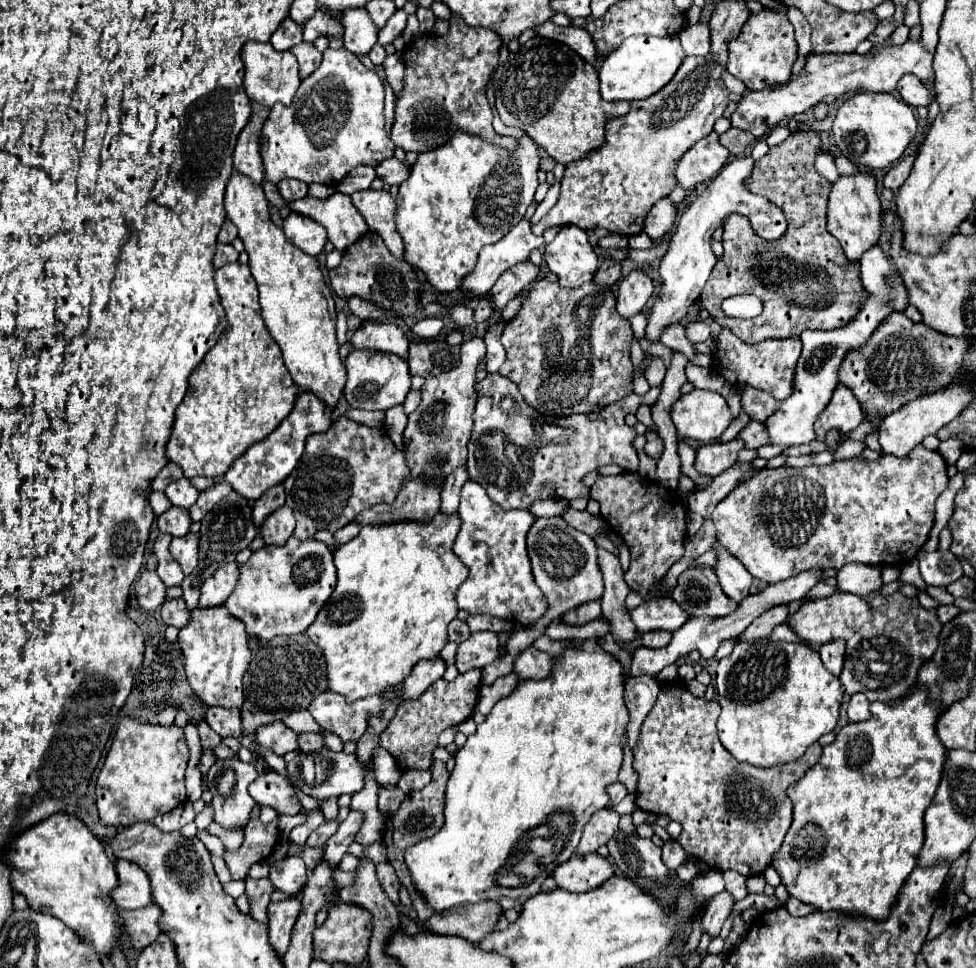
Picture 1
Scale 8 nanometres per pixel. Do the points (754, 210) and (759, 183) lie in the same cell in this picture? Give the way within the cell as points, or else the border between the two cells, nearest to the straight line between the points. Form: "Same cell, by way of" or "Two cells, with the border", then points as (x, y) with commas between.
Two cells, with the border (782, 211), (771, 201), (768, 201), (768, 199), (761, 195), (756, 195), (746, 187), (746, 181), (750, 179), (753, 173), (755, 162)

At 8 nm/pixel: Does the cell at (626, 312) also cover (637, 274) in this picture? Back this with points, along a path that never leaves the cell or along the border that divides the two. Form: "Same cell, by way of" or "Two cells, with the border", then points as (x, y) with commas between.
Same cell, by way of (633, 306)

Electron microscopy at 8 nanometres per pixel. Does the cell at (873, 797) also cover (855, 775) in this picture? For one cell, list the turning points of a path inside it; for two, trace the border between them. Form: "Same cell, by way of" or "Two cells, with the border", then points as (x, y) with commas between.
Same cell, by way of (862, 787)

